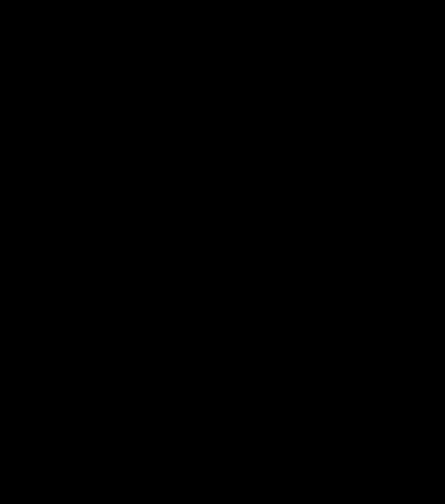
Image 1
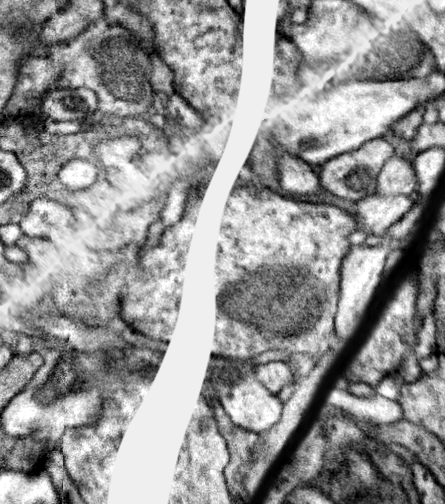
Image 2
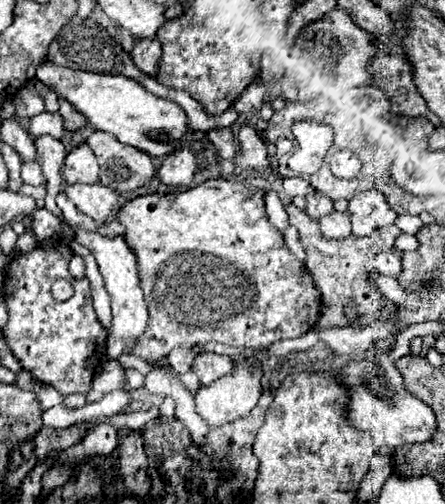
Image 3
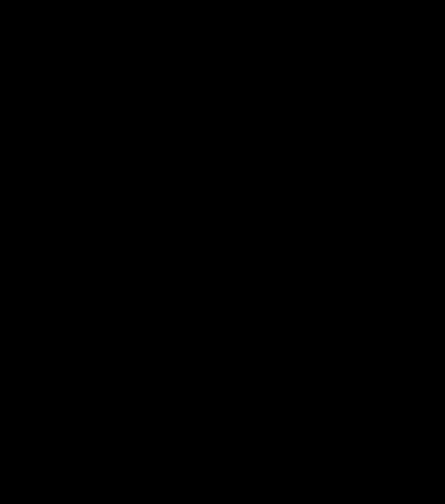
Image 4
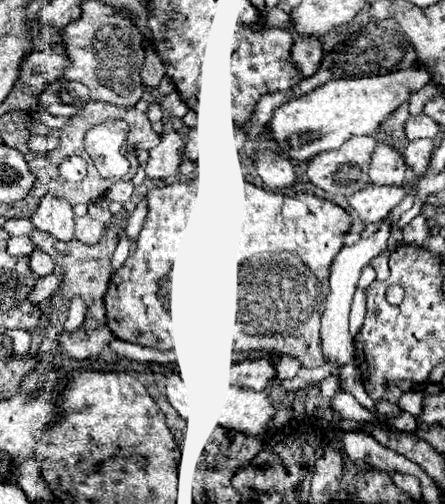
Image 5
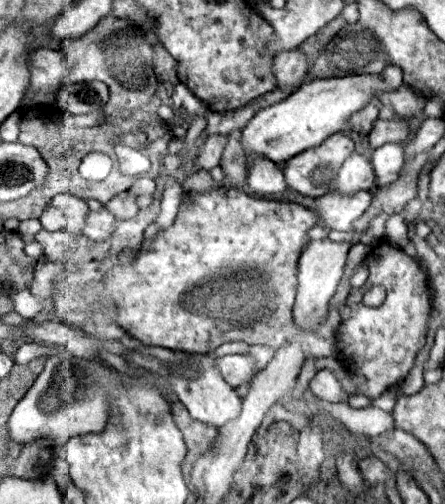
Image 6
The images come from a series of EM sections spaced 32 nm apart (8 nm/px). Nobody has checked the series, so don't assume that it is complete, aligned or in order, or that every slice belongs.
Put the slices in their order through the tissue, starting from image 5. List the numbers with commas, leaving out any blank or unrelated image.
5, 3, 2, 6

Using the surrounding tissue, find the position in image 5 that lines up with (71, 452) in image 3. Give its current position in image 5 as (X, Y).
(390, 457)

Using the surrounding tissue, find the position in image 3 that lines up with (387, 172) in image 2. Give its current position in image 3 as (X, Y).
(91, 163)

